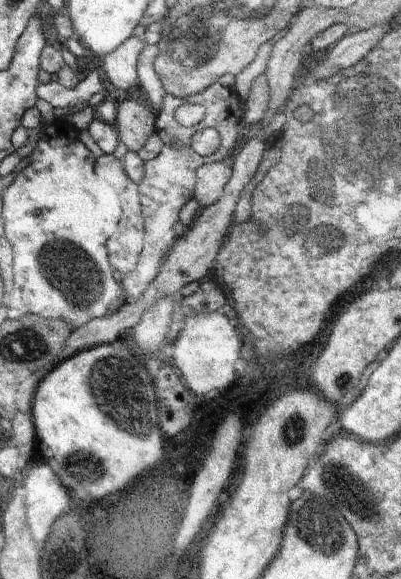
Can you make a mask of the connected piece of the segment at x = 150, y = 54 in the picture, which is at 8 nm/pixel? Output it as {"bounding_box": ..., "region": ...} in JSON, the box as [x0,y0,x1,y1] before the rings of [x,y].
{"bounding_box":[138,44,168,114],"region":[[[145,44],[143,53],[141,53],[138,61],[139,84],[148,94],[151,108],[157,114],[160,113],[165,96],[168,94],[154,67],[159,53],[161,51],[159,51],[158,45]]]}

